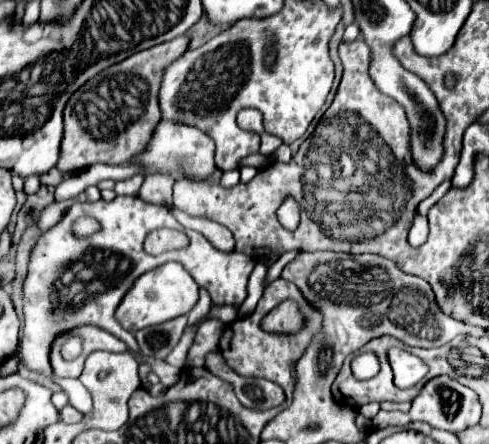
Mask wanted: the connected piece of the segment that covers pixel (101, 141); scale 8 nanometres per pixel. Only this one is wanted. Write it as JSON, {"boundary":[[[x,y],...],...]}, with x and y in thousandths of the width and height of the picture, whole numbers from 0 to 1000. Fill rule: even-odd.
{"boundary":[[[376,77],[360,90],[311,104],[294,117],[278,117],[245,144],[217,153],[180,180],[164,203],[155,203],[131,248],[131,315],[115,378],[123,387],[160,387],[200,365],[258,369],[294,342],[294,333],[303,333],[303,315],[311,315],[319,279],[331,266],[323,207],[335,176],[335,153],[344,153],[352,135],[364,135],[384,113],[384,99],[389,86]],[[200,221],[221,221],[217,257],[204,248],[192,252],[180,239],[180,230],[192,225],[200,234]]]}

